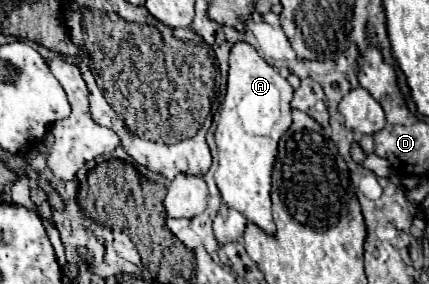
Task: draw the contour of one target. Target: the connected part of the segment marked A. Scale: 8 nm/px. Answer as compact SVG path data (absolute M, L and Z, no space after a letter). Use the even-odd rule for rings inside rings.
M244 40L230 50L228 88L220 108L216 146L218 170L214 174L218 190L226 206L242 212L248 222L254 222L264 232L274 234L276 226L270 212L270 174L278 152L280 136L290 128L292 86Z

